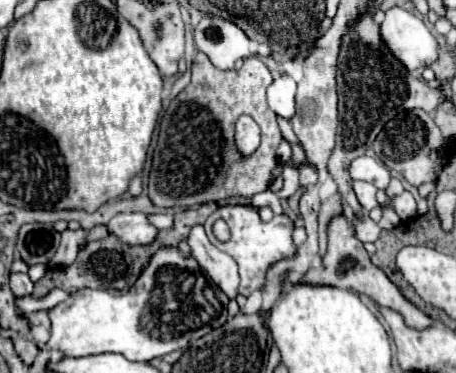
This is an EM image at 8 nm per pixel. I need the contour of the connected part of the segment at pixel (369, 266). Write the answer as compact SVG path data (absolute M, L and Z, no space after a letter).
M343 215L335 217L331 221L331 225L329 225L329 247L327 247L327 255L323 257L323 271L317 271L317 275L305 275L301 279L301 283L305 283L305 285L331 285L331 287L353 289L357 293L369 295L377 305L383 305L383 307L399 311L405 317L407 325L411 325L415 329L429 327L433 323L433 319L429 315L425 315L413 303L409 303L399 293L399 289L389 281L389 277L371 263L367 251L363 249L363 243L357 241L355 233L351 231L351 227L349 227L349 223L347 223L347 219Z

